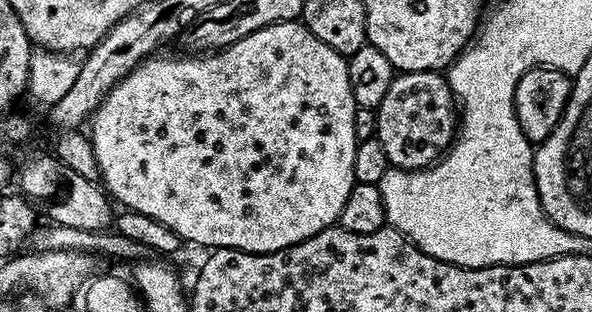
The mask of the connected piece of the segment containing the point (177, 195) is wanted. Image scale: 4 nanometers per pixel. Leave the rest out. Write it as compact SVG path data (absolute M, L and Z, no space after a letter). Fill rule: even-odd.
M288 20L285 24L271 24L265 28L259 28L254 34L250 34L246 38L228 45L226 48L213 50L207 54L196 54L191 58L193 60L156 60L157 58L149 58L142 61L131 74L119 80L110 89L107 98L92 113L90 117L90 125L92 124L90 139L93 146L93 156L97 159L100 179L103 187L106 189L107 195L115 203L117 200L118 203L124 204L120 206L123 206L127 211L146 214L146 218L154 218L154 222L162 222L162 226L170 226L170 230L174 230L174 234L178 234L181 241L188 243L189 240L192 244L201 244L204 250L237 248L243 252L255 252L257 254L262 252L277 252L283 248L294 246L298 242L302 242L322 230L333 227L340 219L342 206L346 206L346 198L350 198L350 190L357 184L354 178L354 154L356 153L356 145L358 143L358 135L356 136L356 115L358 115L358 109L354 102L354 94L350 90L350 74L348 73L348 62L345 56L340 52L335 52L330 46L326 46L326 42L322 42L322 38L318 38L303 22Z

